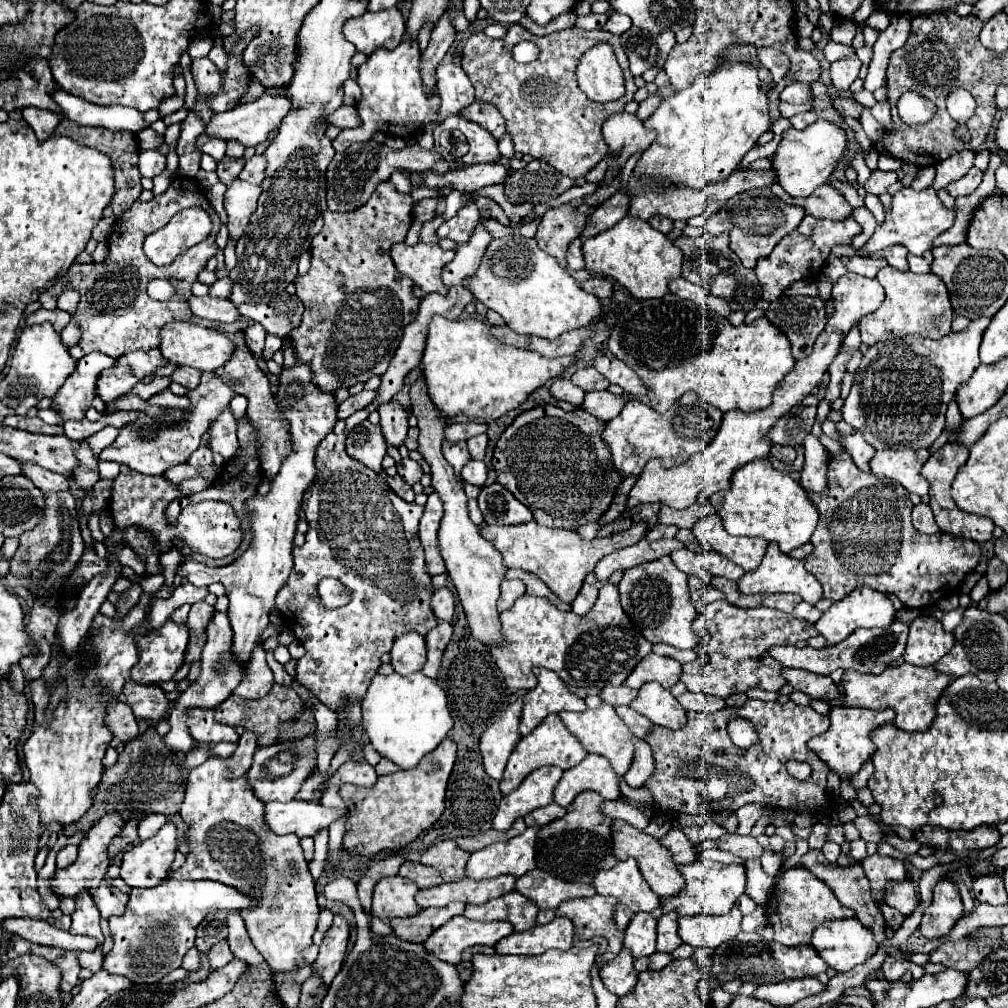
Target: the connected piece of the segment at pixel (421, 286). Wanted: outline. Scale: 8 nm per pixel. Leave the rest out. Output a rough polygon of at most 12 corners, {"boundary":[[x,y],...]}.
{"boundary":[[395,244],[397,270],[415,282],[415,296],[447,294],[441,270],[455,256],[439,244]]}

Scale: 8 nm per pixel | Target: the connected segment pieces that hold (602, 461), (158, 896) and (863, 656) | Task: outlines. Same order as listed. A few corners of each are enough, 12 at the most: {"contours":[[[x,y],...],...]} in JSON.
{"contours":[[[539,406],[493,468],[535,522],[577,530],[621,474],[585,410]],[[169,878],[109,918],[101,968],[159,982],[207,914],[253,908],[235,888]],[[907,626],[857,628],[825,648],[773,646],[785,668],[879,674],[901,658]]]}

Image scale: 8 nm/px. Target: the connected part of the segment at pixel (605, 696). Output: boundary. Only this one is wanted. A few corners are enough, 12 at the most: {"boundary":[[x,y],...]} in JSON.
{"boundary":[[605,686],[599,696],[607,704],[621,706],[637,698],[627,686]]}

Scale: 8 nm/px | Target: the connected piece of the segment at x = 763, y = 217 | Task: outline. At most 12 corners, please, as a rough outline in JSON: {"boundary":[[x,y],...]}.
{"boundary":[[769,188],[733,196],[707,220],[745,268],[803,220]]}

